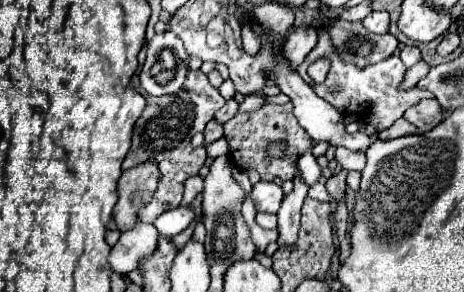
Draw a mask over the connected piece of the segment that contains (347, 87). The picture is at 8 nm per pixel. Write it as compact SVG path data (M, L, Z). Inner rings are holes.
M323 26L323 30L319 32L317 46L307 54L307 58L301 62L297 72L313 88L313 92L319 98L323 98L325 102L333 104L341 114L347 112L349 116L357 116L359 120L361 118L373 118L373 124L375 124L377 132L381 132L381 130L387 130L393 124L393 120L399 120L409 106L417 104L423 98L433 98L433 94L429 94L427 90L419 90L417 86L411 88L411 90L397 90L397 84L393 84L393 68L391 68L393 66L393 58L397 58L397 56L391 56L391 58L387 58L383 62L377 62L377 64L365 66L365 68L357 68L357 66L353 66L349 62L343 62L343 58L331 46L331 38L329 38L329 32L327 32L327 26ZM323 56L331 58L331 72L327 74L327 80L323 84L315 84L309 78L307 68L309 68L309 64L313 64L315 60L319 60ZM333 86L339 86L339 92L335 92L335 94L329 92L329 88L333 88Z

